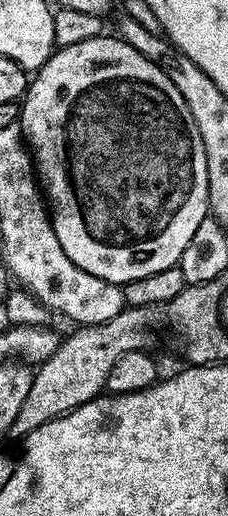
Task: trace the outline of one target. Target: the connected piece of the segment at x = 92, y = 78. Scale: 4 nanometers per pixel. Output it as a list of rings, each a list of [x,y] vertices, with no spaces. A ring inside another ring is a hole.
[[[101,34],[94,38],[86,38],[86,42],[74,42],[74,46],[57,47],[52,57],[31,77],[28,91],[20,104],[18,123],[34,161],[35,171],[42,181],[54,234],[58,234],[58,242],[62,242],[62,250],[66,250],[66,258],[74,262],[86,274],[94,274],[111,284],[121,286],[134,282],[138,278],[150,278],[150,274],[158,274],[158,270],[175,268],[182,258],[182,250],[194,238],[194,230],[208,215],[208,183],[206,182],[206,150],[202,150],[202,137],[198,134],[198,126],[194,126],[194,117],[190,115],[190,106],[182,94],[178,94],[174,82],[166,78],[166,74],[150,58],[142,58],[134,46],[121,40],[119,35]]]

